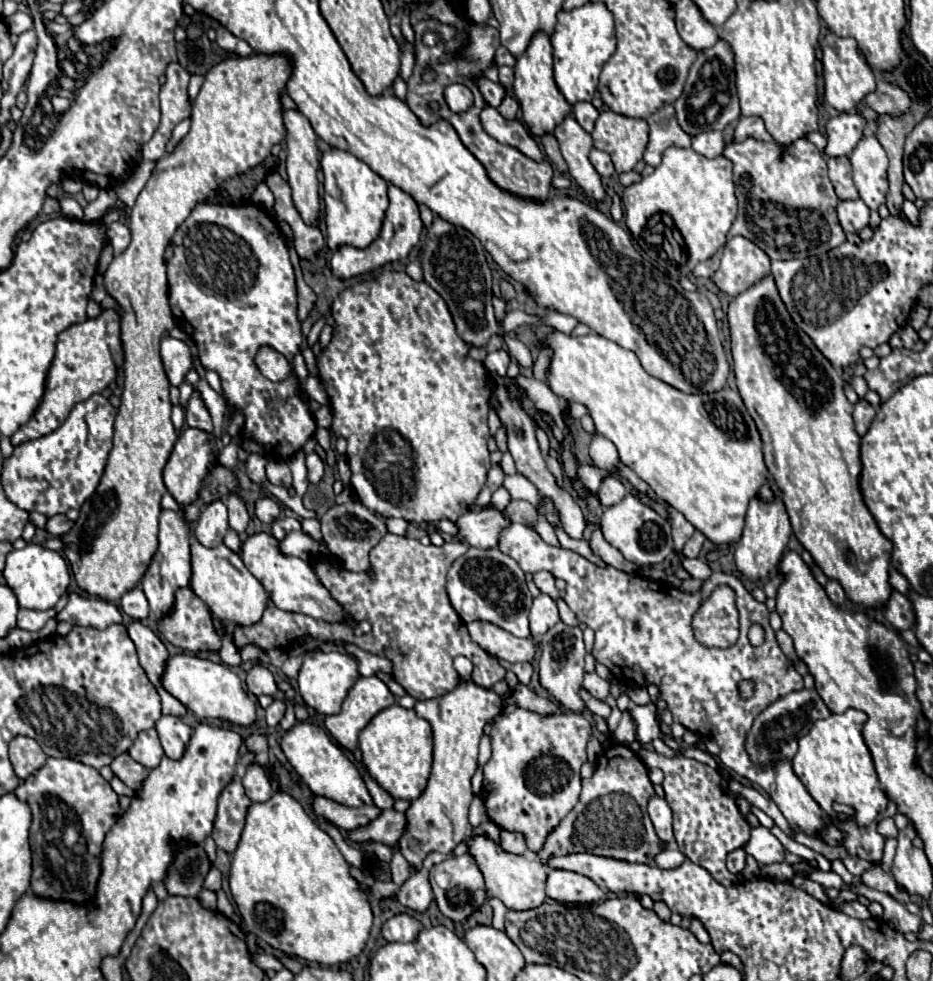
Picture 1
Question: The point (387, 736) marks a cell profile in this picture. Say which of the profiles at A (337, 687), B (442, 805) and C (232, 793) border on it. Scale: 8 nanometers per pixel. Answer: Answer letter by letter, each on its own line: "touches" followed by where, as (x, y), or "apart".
A: apart
B: touches (432, 752)
C: apart

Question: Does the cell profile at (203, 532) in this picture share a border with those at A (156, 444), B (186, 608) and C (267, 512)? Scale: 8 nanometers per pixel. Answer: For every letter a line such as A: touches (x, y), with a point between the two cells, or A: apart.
A: apart
B: apart
C: apart

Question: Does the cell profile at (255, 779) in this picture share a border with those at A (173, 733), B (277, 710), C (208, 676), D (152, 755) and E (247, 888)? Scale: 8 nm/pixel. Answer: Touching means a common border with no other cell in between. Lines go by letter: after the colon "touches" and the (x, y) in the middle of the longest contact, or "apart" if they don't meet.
A: apart
B: apart
C: apart
D: apart
E: touches (265, 800)

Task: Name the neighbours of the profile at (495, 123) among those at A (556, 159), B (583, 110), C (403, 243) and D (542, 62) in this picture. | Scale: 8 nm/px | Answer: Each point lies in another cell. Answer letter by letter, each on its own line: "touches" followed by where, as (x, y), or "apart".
A: touches (541, 147)
B: apart
C: apart
D: touches (527, 128)

